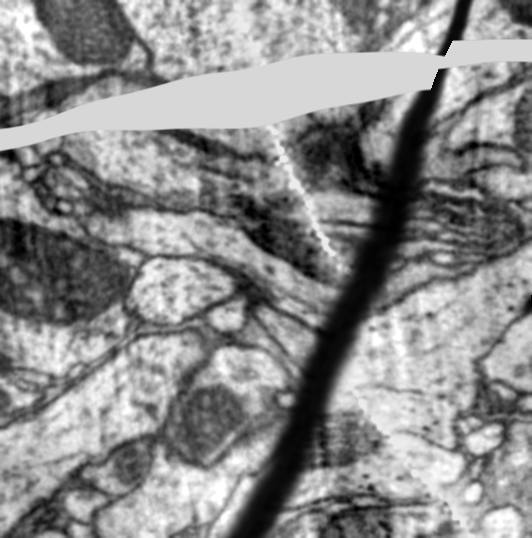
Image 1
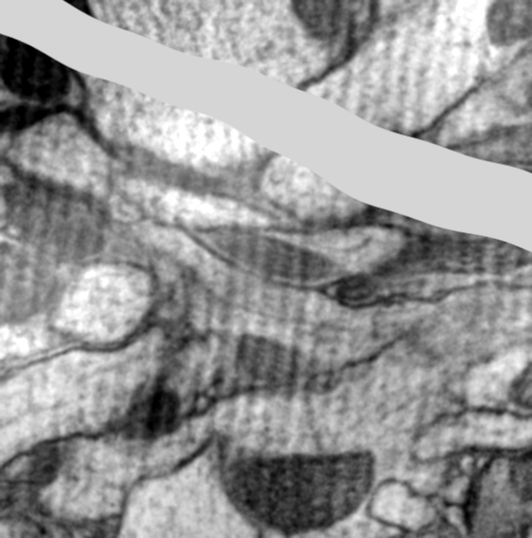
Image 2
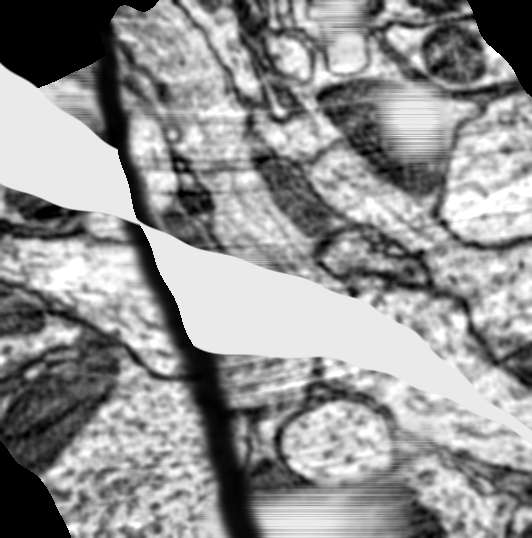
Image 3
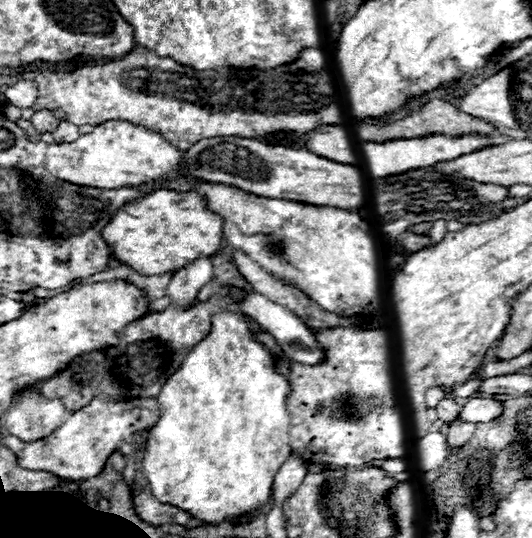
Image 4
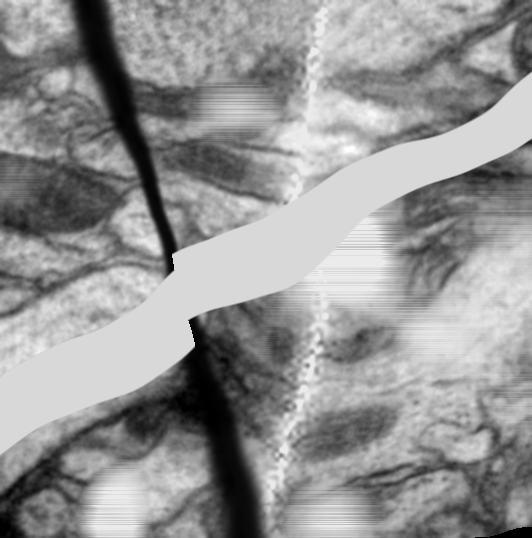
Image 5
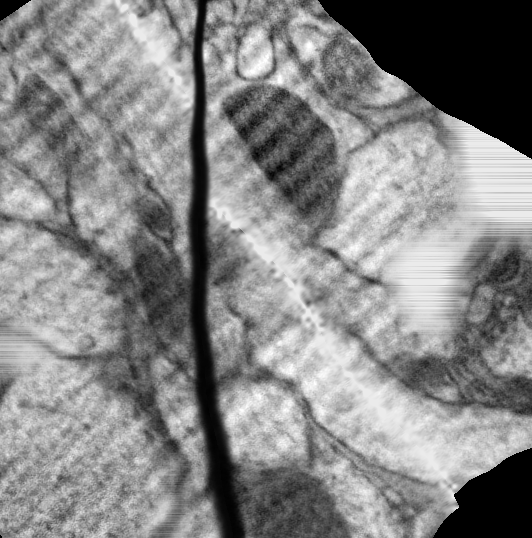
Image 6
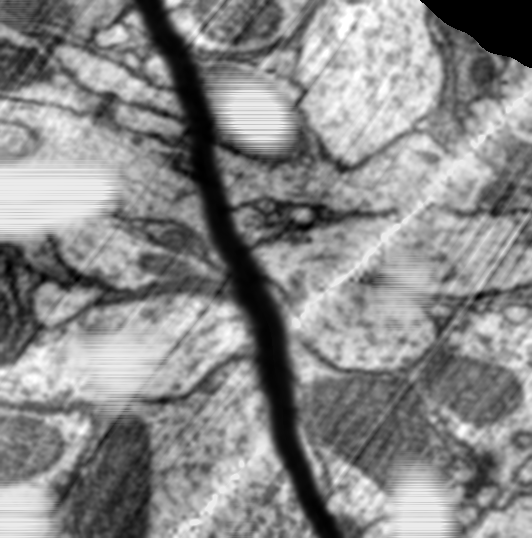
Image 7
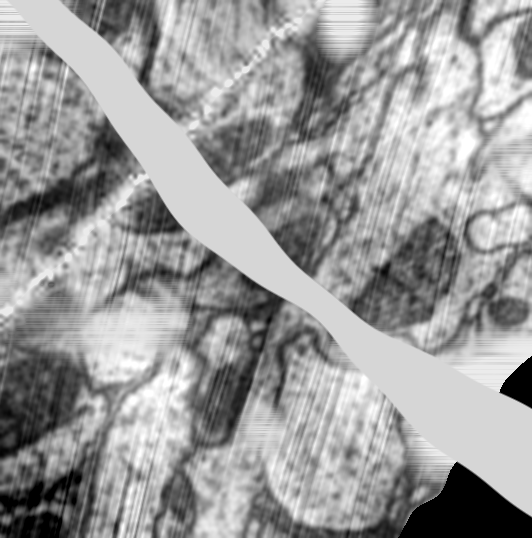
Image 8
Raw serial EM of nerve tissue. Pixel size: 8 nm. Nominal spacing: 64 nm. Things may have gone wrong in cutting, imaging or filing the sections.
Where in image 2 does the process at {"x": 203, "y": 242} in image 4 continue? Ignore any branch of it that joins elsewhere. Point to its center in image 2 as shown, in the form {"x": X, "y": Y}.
{"x": 106, "y": 302}

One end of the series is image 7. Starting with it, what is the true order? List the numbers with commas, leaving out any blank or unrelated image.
7, 3, 6, 2, 8, 1, 5, 4

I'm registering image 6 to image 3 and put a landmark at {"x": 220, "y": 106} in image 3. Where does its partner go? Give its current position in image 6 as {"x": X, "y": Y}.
{"x": 171, "y": 121}

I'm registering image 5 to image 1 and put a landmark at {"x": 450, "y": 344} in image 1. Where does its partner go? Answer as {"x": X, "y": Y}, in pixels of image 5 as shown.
{"x": 481, "y": 327}

